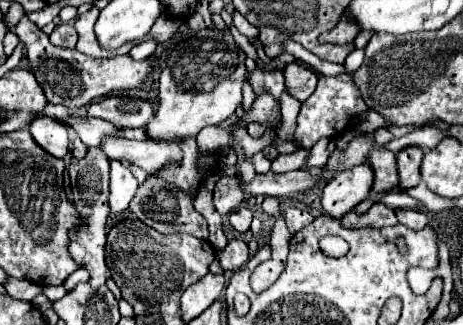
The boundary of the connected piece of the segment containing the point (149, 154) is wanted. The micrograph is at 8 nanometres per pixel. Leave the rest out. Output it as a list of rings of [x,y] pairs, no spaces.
[[[104,139],[102,151],[108,159],[126,159],[132,165],[142,167],[148,175],[158,173],[166,165],[180,165],[182,149],[178,143],[156,141],[130,141],[130,139]]]

